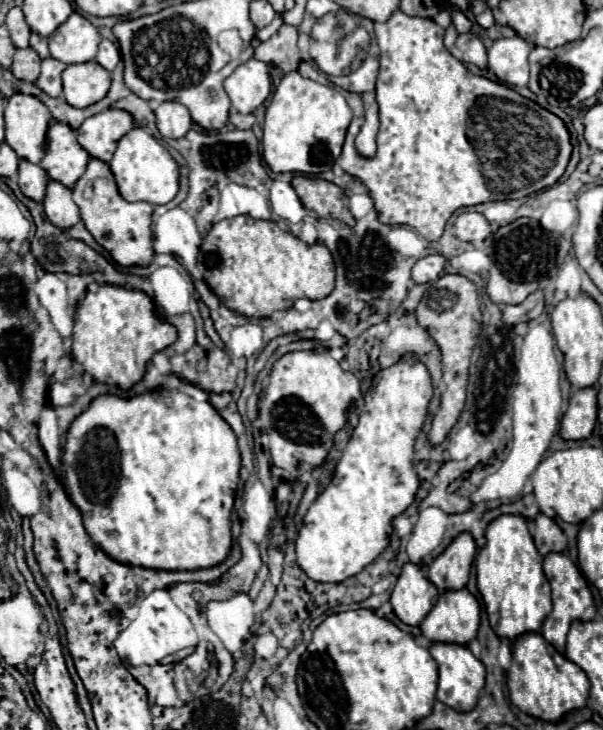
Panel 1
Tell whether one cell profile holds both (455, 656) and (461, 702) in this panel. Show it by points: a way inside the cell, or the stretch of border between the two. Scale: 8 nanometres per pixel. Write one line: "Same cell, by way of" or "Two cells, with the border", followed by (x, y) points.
Same cell, by way of (454, 679)

